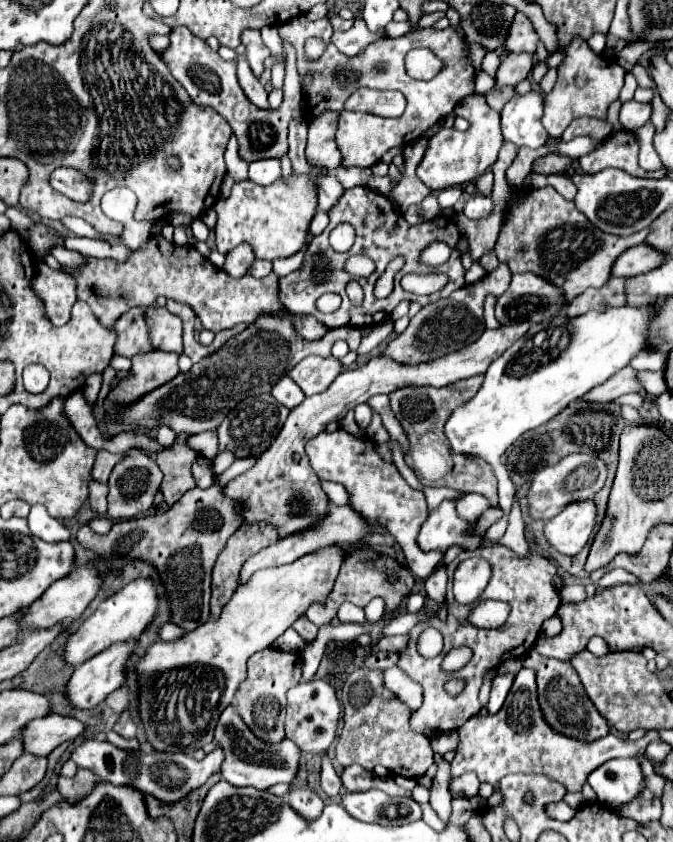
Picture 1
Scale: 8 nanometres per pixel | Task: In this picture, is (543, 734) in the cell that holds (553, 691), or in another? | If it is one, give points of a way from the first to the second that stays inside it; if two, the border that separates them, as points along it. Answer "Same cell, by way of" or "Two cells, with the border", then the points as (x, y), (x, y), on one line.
Two cells, with the border (535, 671), (538, 702), (549, 727), (557, 730), (561, 735), (566, 735), (585, 743), (602, 739), (613, 731)

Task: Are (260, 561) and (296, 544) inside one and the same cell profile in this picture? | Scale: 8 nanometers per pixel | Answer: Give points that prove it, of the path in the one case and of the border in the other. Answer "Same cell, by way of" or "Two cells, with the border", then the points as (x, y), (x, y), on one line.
Same cell, by way of (291, 539)

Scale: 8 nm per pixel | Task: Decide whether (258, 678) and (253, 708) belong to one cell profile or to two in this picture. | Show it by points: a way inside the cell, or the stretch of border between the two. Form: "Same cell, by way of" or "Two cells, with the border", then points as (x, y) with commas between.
Same cell, by way of (263, 695)

